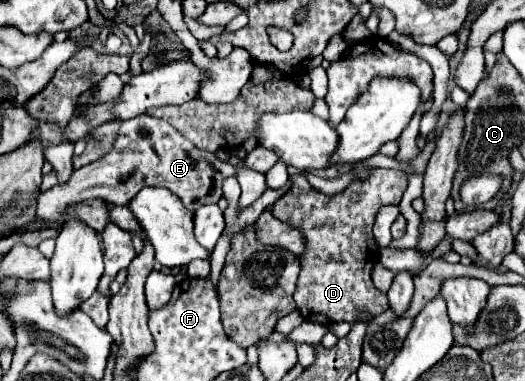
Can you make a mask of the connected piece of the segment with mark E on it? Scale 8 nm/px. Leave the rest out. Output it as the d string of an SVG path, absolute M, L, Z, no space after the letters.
M140 114L122 122L116 144L104 158L74 170L68 182L56 184L40 194L36 220L58 222L70 206L90 198L104 198L110 204L126 206L140 186L164 186L182 198L184 206L194 212L204 204L218 202L222 198L224 178L236 176L238 170L238 166L218 160L212 152L192 146L192 142L184 140L166 120Z

